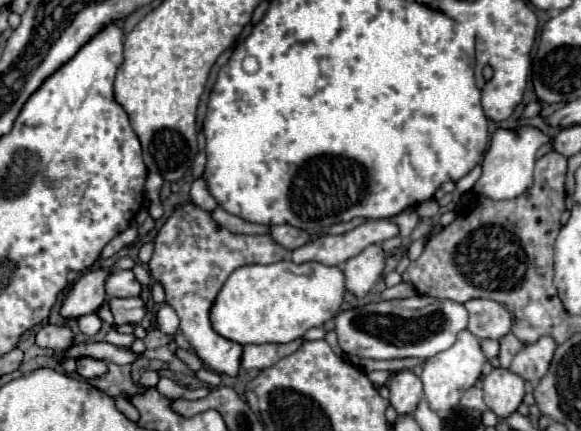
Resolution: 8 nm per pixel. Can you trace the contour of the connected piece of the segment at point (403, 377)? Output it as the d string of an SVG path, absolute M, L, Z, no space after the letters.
M409 368L397 370L391 376L389 390L391 390L389 402L397 410L397 414L411 414L417 408L417 402L423 396L421 378Z

